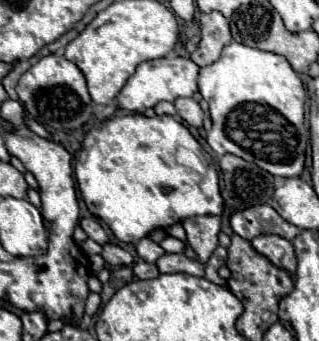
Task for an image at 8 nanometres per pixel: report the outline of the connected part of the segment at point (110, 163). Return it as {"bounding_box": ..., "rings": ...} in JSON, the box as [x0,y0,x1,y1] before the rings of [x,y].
{"bounding_box":[74,114,222,244],"rings":[[[143,114],[116,115],[116,118],[110,118],[110,120],[104,120],[104,122],[100,122],[100,124],[96,124],[96,126],[86,134],[86,138],[84,138],[84,142],[82,142],[82,148],[80,148],[80,150],[76,152],[76,156],[74,156],[74,178],[76,178],[76,184],[78,184],[80,196],[82,196],[84,202],[86,202],[86,208],[88,208],[94,216],[98,216],[102,222],[106,222],[108,228],[114,232],[114,236],[116,236],[122,244],[136,244],[138,240],[146,238],[152,230],[160,230],[160,228],[166,230],[166,228],[170,228],[172,224],[178,224],[178,222],[182,222],[182,220],[186,220],[186,218],[190,218],[190,216],[198,216],[198,214],[220,214],[220,212],[222,212],[222,196],[220,196],[220,190],[218,190],[218,178],[204,176],[204,174],[200,174],[200,172],[194,172],[194,170],[178,164],[176,154],[178,154],[180,148],[192,150],[194,154],[198,154],[198,158],[200,158],[202,162],[208,162],[208,164],[210,164],[210,160],[212,160],[212,158],[202,150],[200,142],[188,132],[188,128],[186,128],[182,122],[174,120],[170,115],[156,115],[152,116],[152,118],[148,118],[148,116]]]}

